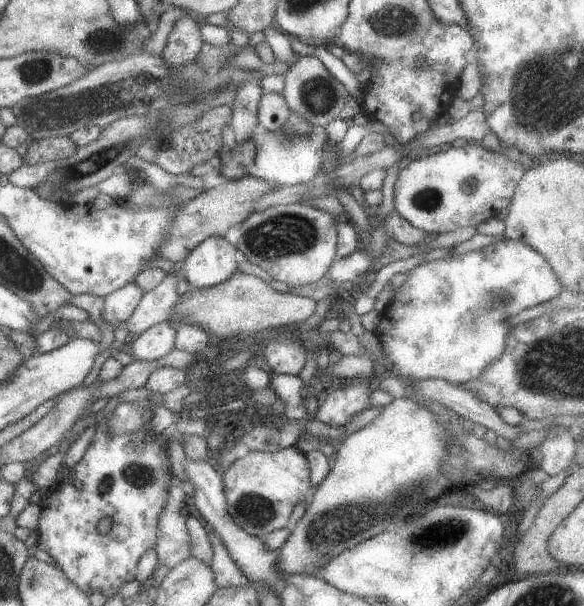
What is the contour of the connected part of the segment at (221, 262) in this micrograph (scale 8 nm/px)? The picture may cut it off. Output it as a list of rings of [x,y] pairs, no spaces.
[[[222,236],[201,241],[182,260],[178,273],[192,287],[210,287],[228,279],[236,271],[236,248]]]

